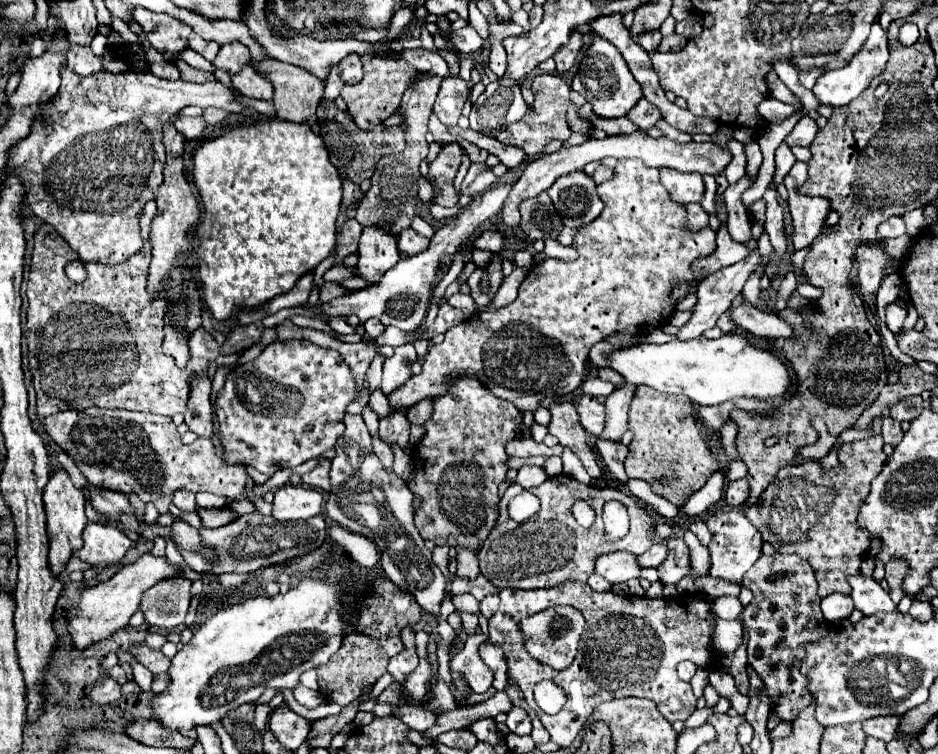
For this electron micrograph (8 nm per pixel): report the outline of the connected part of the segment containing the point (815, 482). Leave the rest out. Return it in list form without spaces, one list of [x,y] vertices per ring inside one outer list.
[[[881,437],[845,443],[839,447],[839,457],[841,457],[843,467],[831,469],[827,473],[821,471],[821,465],[817,461],[793,463],[793,465],[779,469],[773,483],[759,497],[759,503],[751,505],[745,511],[747,519],[757,527],[763,541],[769,541],[777,553],[795,553],[813,567],[817,583],[819,583],[819,597],[827,597],[835,591],[849,595],[847,575],[859,573],[859,565],[867,557],[867,549],[869,549],[867,533],[863,529],[859,529],[859,525],[857,525],[859,507],[863,503],[863,497],[869,495],[871,481],[881,473],[883,461],[887,459],[887,455],[883,453]]]

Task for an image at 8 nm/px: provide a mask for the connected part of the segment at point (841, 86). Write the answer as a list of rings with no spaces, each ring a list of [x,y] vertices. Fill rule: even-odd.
[[[873,23],[871,27],[871,33],[867,37],[867,41],[861,45],[859,53],[843,67],[843,69],[831,69],[831,71],[825,71],[815,87],[813,87],[813,93],[819,101],[819,105],[829,105],[829,107],[845,107],[847,103],[851,103],[855,97],[859,97],[871,83],[873,77],[877,77],[883,69],[885,69],[885,63],[889,61],[889,47],[887,47],[887,33],[881,29],[879,23]]]

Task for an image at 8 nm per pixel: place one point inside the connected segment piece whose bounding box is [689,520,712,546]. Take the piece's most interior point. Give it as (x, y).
(699, 529)

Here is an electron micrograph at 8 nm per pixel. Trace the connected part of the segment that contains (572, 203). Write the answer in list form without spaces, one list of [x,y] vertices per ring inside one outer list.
[[[583,171],[559,177],[549,189],[557,213],[563,217],[565,227],[587,225],[603,211],[603,201],[595,191],[595,181]]]

